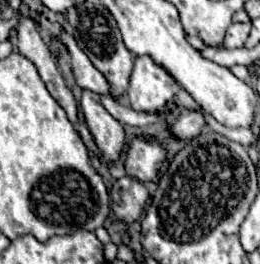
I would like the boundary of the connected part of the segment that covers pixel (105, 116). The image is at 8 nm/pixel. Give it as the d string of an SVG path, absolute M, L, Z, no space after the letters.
M83 91L81 109L85 113L89 131L95 137L95 143L109 161L115 161L125 145L123 125L111 113L107 113L107 109L101 105L101 97L93 91Z

